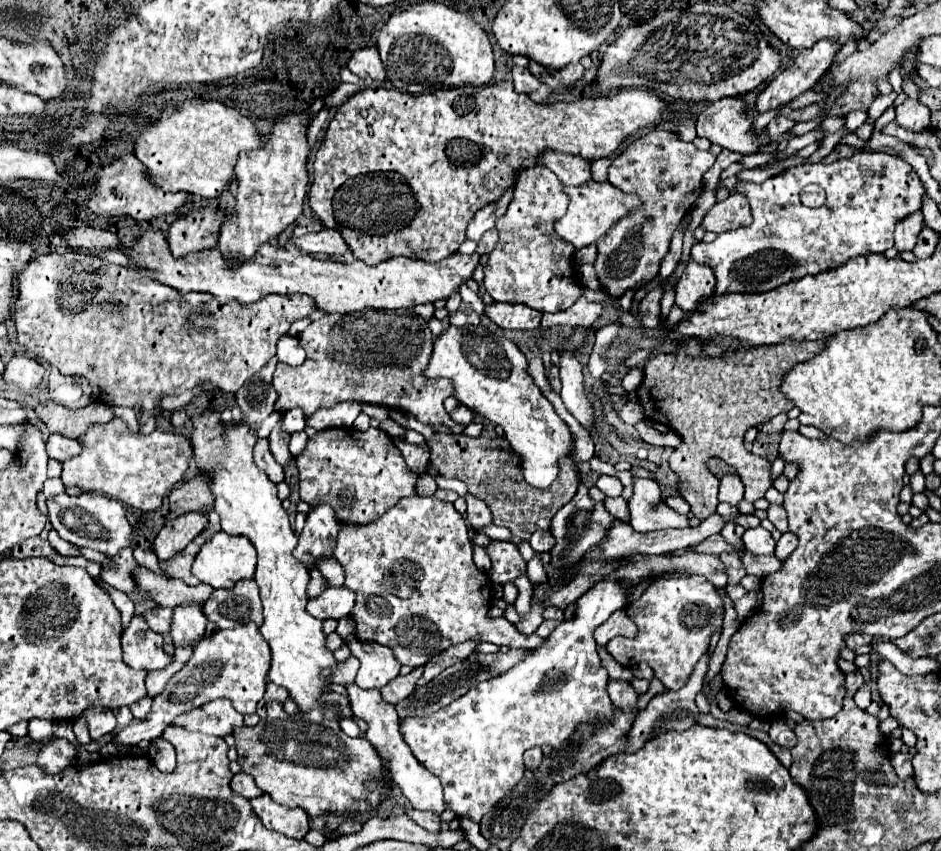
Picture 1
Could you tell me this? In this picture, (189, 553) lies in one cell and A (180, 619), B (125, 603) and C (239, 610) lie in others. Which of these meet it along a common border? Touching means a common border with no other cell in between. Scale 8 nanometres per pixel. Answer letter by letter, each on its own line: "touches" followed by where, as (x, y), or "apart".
A: apart
B: apart
C: apart

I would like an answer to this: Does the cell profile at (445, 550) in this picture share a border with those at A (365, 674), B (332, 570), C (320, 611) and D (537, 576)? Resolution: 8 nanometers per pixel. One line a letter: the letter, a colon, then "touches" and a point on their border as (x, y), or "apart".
A: touches (374, 641)
B: touches (342, 567)
C: touches (354, 597)
D: apart

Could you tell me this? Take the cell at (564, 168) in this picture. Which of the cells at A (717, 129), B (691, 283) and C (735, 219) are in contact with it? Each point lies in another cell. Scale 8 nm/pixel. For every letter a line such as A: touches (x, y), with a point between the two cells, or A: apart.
A: apart
B: apart
C: apart

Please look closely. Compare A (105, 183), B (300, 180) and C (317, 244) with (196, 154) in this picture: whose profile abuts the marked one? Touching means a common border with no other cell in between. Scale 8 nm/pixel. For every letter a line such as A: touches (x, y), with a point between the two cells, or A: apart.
A: touches (156, 181)
B: touches (240, 156)
C: apart

